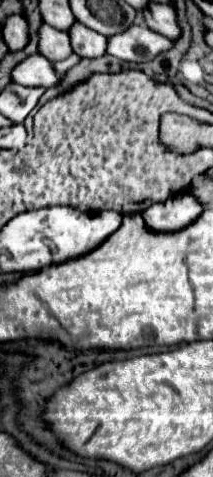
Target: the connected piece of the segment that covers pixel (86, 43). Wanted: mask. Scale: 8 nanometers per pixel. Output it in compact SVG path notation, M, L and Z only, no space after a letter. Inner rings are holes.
M75 23L69 31L71 35L71 45L73 45L73 51L79 55L79 57L87 57L87 59L97 59L101 55L107 55L105 47L107 47L107 37L103 37L101 33L95 33L93 29L81 25L81 23Z

